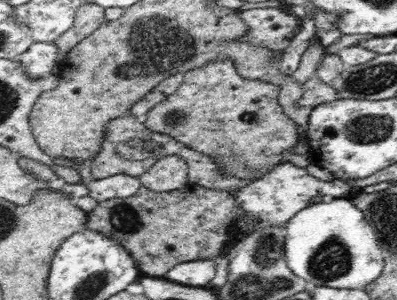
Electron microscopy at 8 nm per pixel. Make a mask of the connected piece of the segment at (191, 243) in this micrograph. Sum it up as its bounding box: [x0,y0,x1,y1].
[85,181,235,278]

